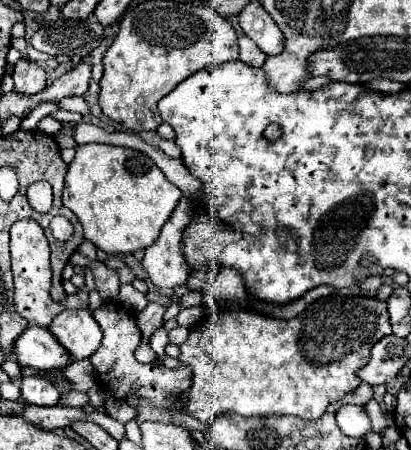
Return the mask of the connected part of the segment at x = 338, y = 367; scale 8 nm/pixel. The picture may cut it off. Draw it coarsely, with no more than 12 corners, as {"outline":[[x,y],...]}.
{"outline":[[385,300],[189,332],[185,410],[319,420],[391,334]]}

